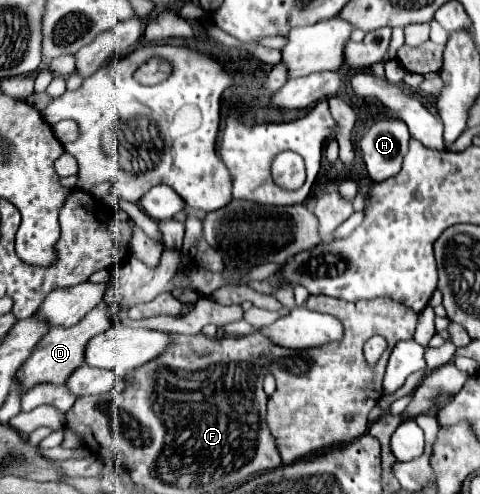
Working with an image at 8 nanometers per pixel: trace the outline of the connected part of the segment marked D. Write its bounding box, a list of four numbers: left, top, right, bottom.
[17,303,113,391]

